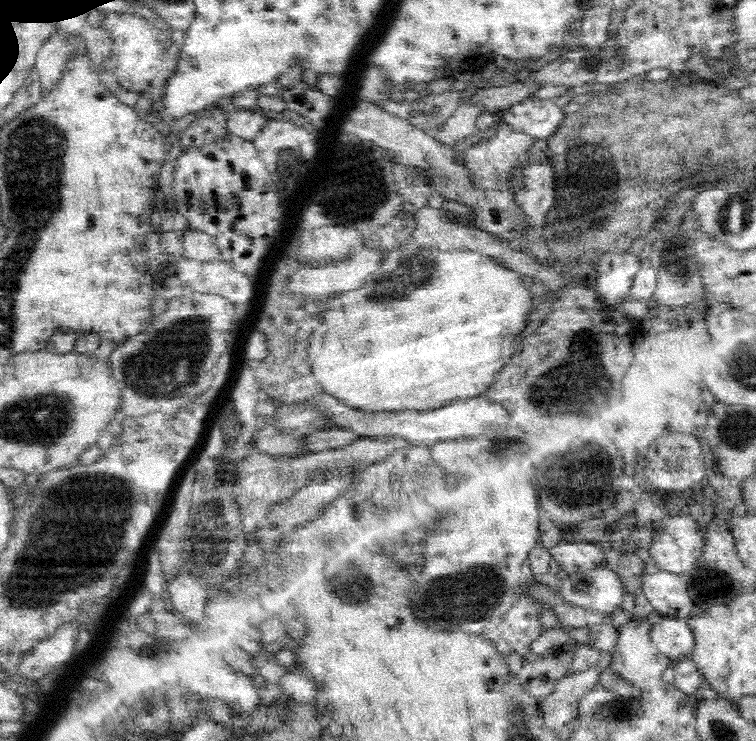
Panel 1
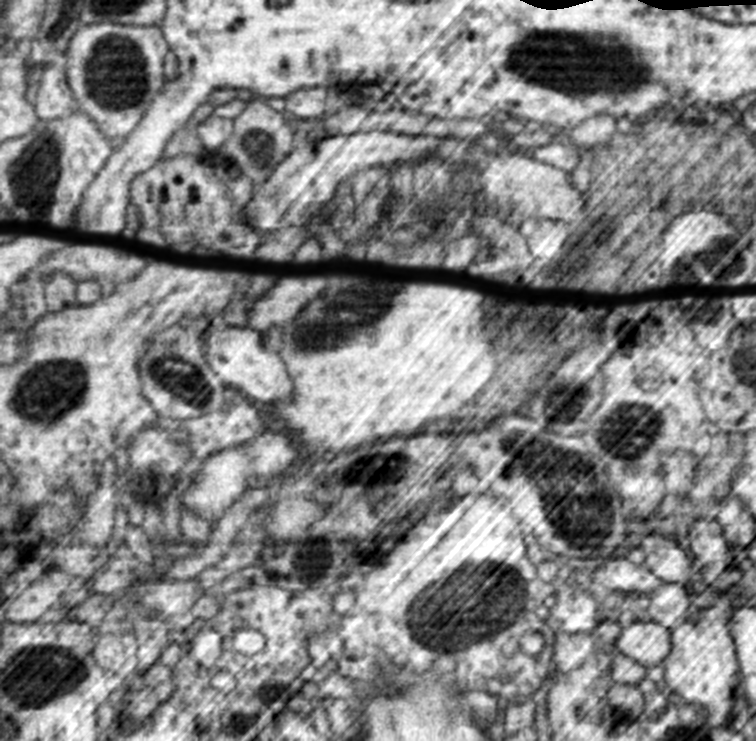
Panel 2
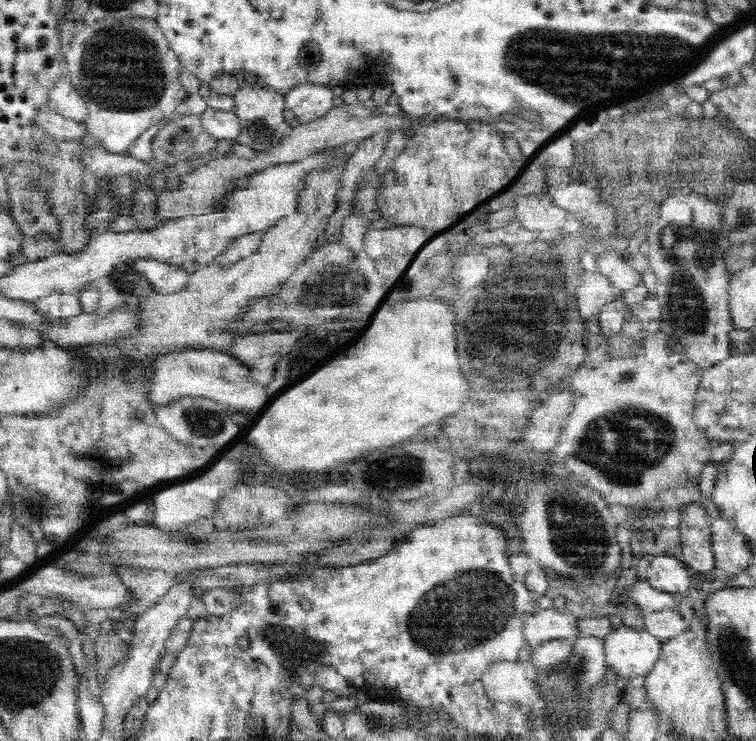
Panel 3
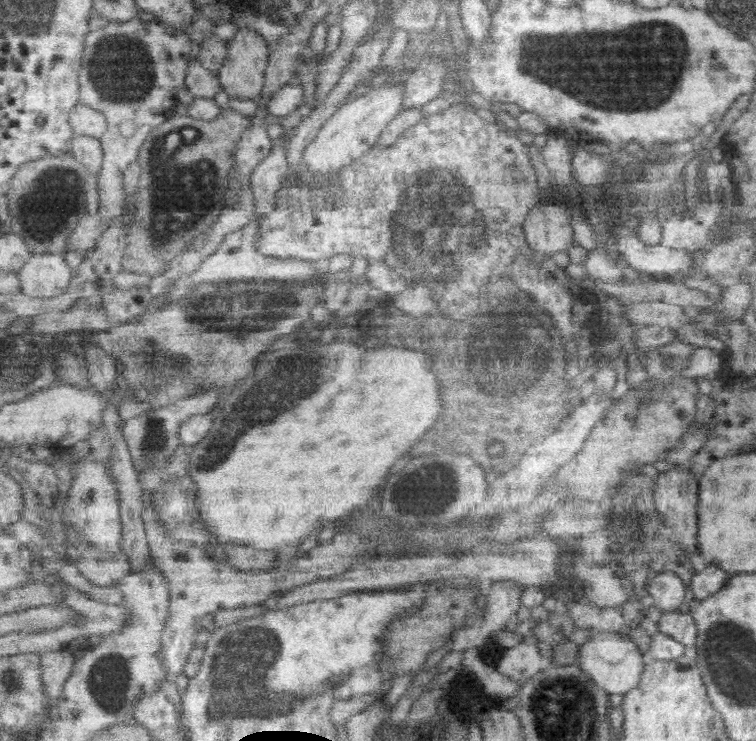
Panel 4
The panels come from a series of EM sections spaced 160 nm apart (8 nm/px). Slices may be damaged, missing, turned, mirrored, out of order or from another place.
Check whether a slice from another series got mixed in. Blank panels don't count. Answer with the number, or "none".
none

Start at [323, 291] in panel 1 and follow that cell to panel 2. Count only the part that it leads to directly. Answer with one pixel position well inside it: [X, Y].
[297, 290]

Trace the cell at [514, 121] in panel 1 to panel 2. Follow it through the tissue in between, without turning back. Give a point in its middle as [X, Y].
[567, 156]

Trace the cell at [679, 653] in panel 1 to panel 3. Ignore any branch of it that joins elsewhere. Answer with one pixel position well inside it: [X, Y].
[630, 652]

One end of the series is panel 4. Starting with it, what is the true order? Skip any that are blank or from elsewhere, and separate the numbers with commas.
4, 3, 2, 1

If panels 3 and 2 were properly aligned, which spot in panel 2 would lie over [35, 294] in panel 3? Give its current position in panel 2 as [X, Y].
[32, 267]

